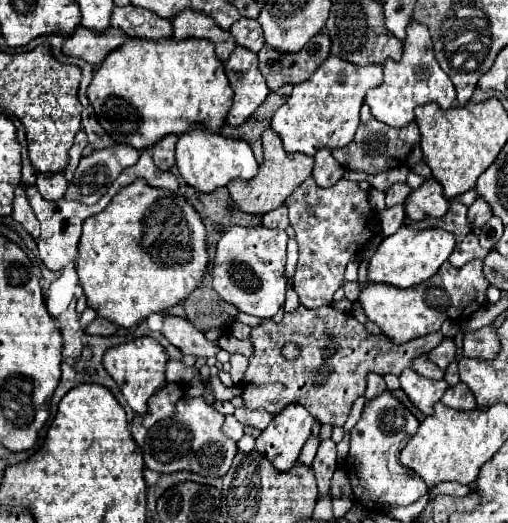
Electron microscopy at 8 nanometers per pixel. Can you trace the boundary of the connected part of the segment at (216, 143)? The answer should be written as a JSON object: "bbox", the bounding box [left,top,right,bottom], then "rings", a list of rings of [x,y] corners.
{"bbox":[176,125,258,193],"rings":[[[196,125],[192,131],[178,137],[176,167],[184,177],[186,185],[194,187],[200,193],[210,193],[220,187],[226,187],[234,179],[250,181],[258,171],[258,163],[246,141],[226,139],[222,135],[206,131],[202,125]]]}

